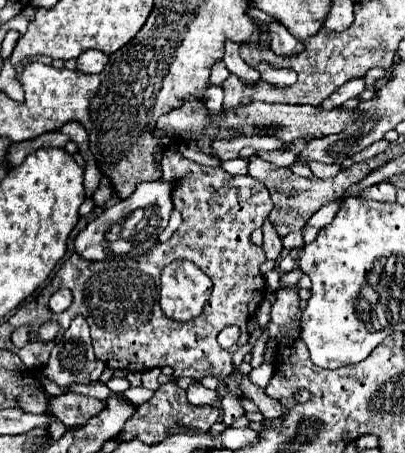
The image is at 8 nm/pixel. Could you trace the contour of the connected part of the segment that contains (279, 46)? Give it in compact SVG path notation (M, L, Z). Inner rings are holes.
M279 22L267 24L267 38L269 38L271 50L279 56L303 50L303 44L295 36L291 36L289 30L283 28L283 24L279 24Z

